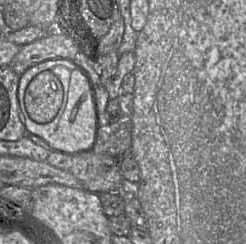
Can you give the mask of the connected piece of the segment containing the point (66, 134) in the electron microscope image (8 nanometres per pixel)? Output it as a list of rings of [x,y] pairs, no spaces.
[[[76,68],[71,71],[68,101],[54,132],[58,140],[49,146],[58,152],[90,148],[95,143],[97,129],[97,110],[89,78]]]

